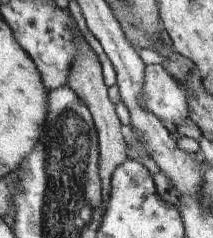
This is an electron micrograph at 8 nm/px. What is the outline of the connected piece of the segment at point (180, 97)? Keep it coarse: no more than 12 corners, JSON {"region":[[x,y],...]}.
{"region":[[160,64],[146,65],[146,107],[185,124],[184,88]]}

